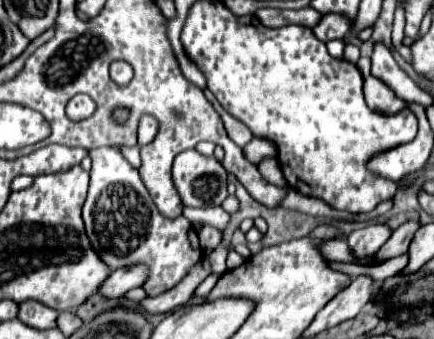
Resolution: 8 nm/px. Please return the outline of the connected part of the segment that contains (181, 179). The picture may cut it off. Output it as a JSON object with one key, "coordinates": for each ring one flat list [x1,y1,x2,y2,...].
{"coordinates":[[184,150,176,156,172,178,184,206,220,206,226,192,226,170,214,156]]}

